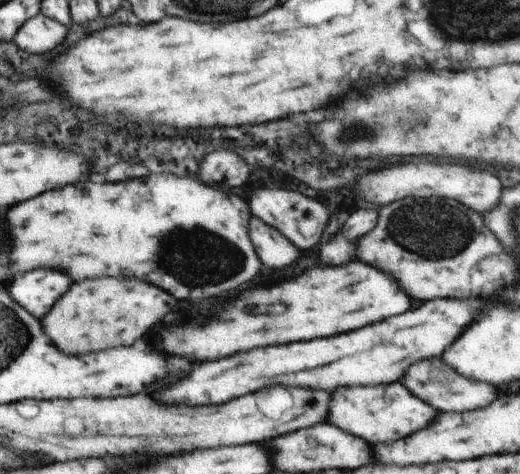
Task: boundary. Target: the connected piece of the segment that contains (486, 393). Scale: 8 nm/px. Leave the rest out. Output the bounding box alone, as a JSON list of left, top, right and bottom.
[400,358,496,412]

